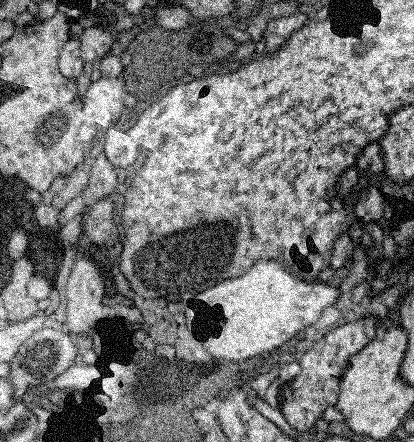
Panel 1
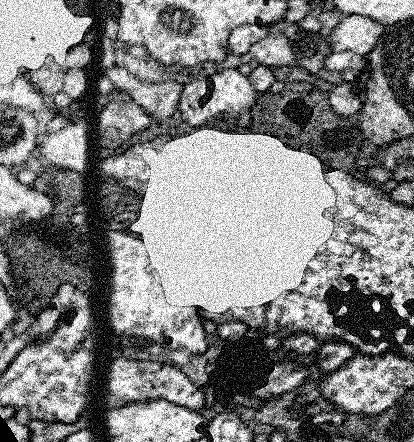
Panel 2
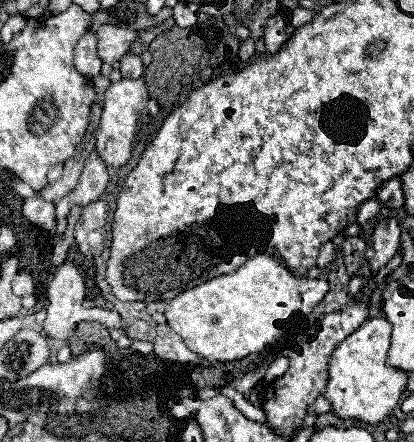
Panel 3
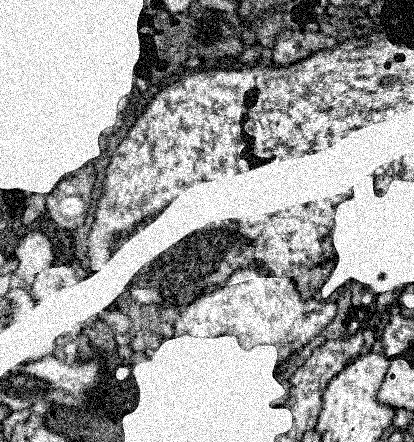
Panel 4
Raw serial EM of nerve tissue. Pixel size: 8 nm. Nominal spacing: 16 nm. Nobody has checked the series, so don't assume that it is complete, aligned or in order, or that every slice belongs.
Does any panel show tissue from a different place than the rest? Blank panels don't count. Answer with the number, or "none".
none

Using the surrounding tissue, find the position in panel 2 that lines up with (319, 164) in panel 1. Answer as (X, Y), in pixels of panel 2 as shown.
(309, 304)

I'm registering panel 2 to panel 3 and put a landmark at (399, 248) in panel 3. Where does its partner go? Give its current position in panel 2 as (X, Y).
(274, 398)

